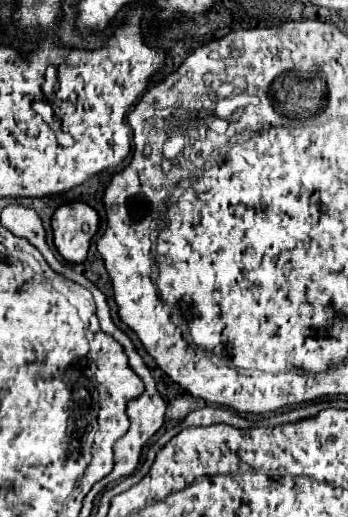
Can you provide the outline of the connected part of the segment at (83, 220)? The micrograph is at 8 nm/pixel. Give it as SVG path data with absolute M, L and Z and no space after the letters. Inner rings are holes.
M87 203L61 205L53 215L53 241L59 255L69 263L83 263L99 231L99 221L99 213Z

